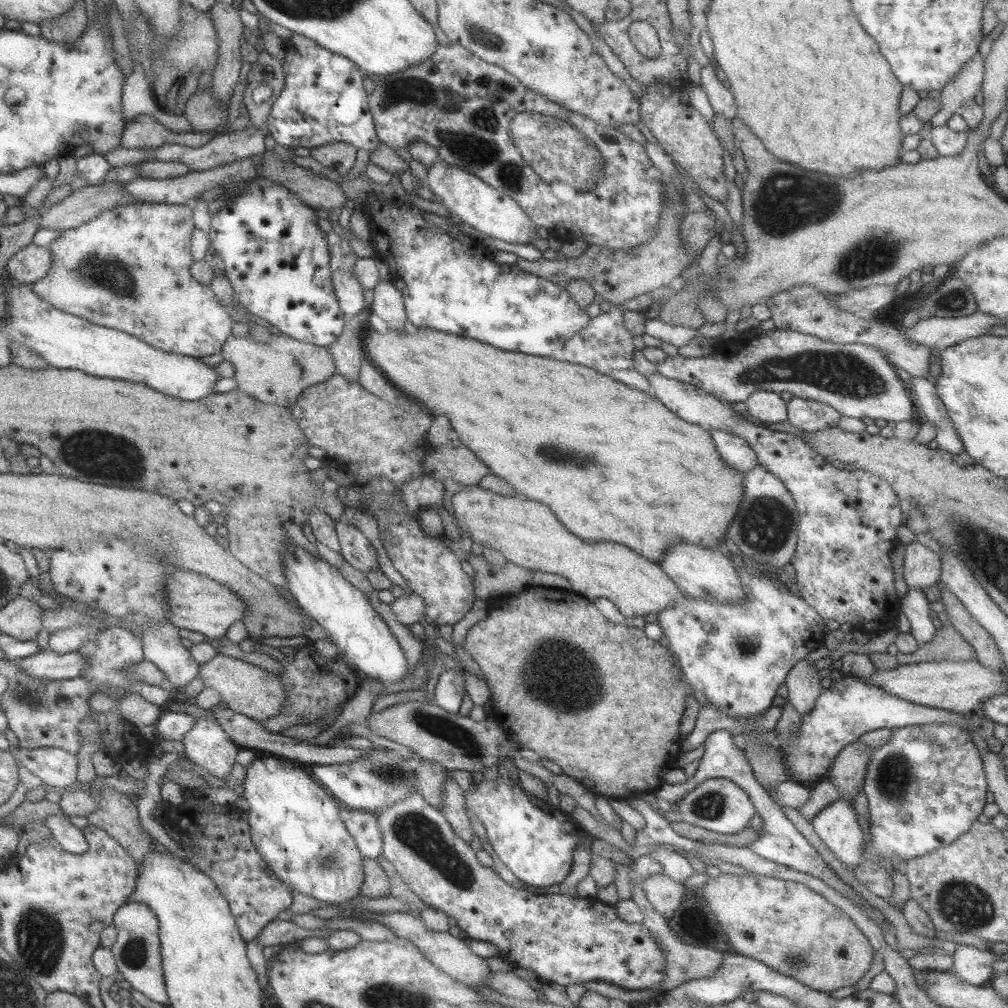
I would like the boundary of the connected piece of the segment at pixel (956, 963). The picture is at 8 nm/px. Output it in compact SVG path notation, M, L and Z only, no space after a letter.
M971 946L956 947L952 955L951 973L973 986L985 985L994 976L992 964L1000 959L991 951L978 950Z

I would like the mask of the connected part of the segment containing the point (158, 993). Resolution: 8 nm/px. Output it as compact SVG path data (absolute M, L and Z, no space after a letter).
M130 901L115 910L112 925L117 929L110 952L117 970L130 986L149 1000L161 1005L168 1004L160 956L160 940L157 917L145 903Z

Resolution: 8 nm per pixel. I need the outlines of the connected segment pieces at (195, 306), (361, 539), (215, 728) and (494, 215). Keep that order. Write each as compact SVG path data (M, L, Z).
M162 203L129 204L100 212L96 218L86 221L76 228L63 230L63 234L59 238L55 238L47 246L52 257L52 264L45 276L30 284L31 289L33 289L33 293L37 297L41 297L41 299L51 304L57 310L88 320L89 323L125 332L125 334L137 337L141 342L157 348L157 350L173 354L183 354L193 358L202 358L211 354L217 354L220 352L225 340L231 335L231 326L233 326L234 320L227 316L225 307L219 303L219 299L213 295L213 291L211 291L209 286L199 284L190 274L190 267L193 261L189 246L191 244L191 233L194 228L191 214L192 206L190 203L184 205Z
M337 520L334 528L343 561L365 574L379 570L376 550L361 531L345 520Z
M194 718L193 726L185 732L181 744L186 758L215 778L225 778L235 764L237 746L215 720Z
M440 158L431 162L427 168L425 186L436 199L441 200L452 218L463 228L477 236L491 237L511 244L529 244L537 239L537 227L525 212L506 194L498 192L477 176L470 175L465 169L449 166Z

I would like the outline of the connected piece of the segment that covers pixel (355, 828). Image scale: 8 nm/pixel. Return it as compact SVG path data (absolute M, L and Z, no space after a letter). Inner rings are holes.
M353 811L349 812L349 818L344 822L363 858L375 859L381 855L383 839L377 827L377 820L377 814Z

